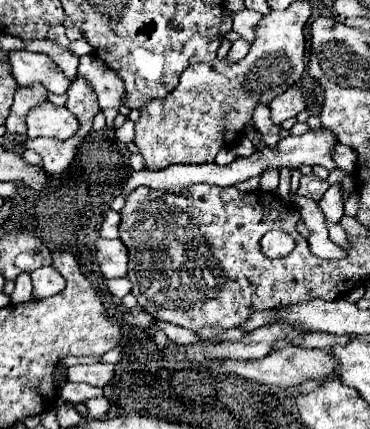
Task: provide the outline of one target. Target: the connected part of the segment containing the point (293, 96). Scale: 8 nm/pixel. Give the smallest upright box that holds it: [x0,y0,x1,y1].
[270,86,304,124]

